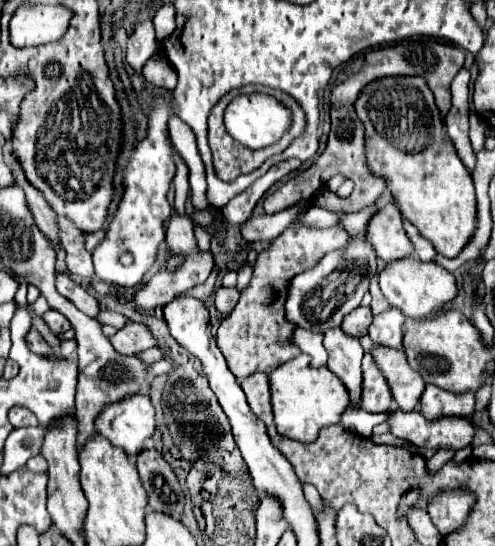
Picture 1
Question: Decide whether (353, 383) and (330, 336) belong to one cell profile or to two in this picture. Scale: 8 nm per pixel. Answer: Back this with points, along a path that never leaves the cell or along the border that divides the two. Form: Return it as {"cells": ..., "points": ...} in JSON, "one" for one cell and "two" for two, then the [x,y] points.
{"cells":"one","points":[[354,363],[346,348]]}

